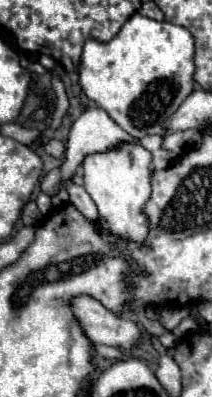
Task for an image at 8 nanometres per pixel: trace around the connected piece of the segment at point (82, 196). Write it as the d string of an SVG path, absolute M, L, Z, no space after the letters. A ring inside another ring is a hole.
M72 180L66 182L66 190L68 190L68 196L70 196L70 202L88 218L88 220L96 220L98 218L98 210L96 210L96 204L92 202L92 198L88 196L88 192L74 184Z

